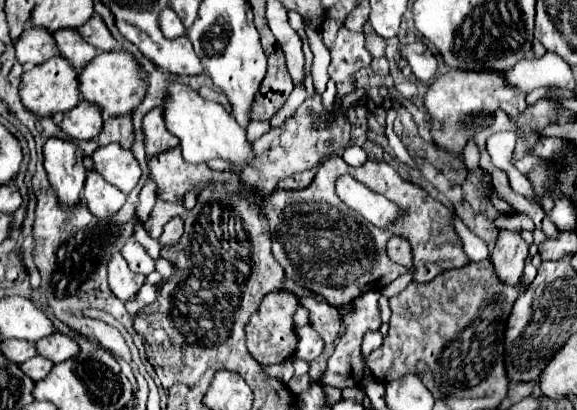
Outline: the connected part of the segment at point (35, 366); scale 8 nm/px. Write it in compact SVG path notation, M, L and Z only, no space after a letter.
M34 356L32 360L26 360L20 368L22 368L22 372L26 374L26 376L30 376L34 382L38 382L38 380L42 380L42 378L46 378L48 376L48 372L52 370L52 362L50 360L46 360L46 358L42 358L42 356Z

